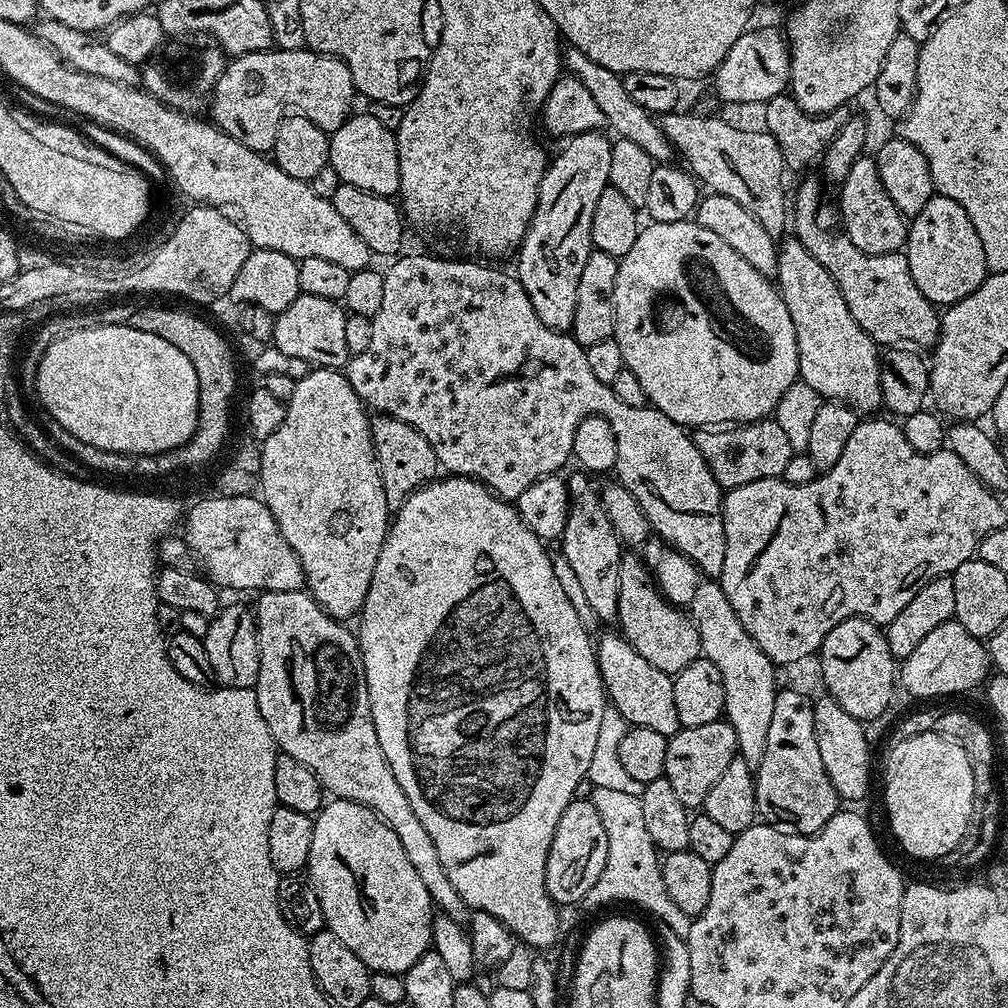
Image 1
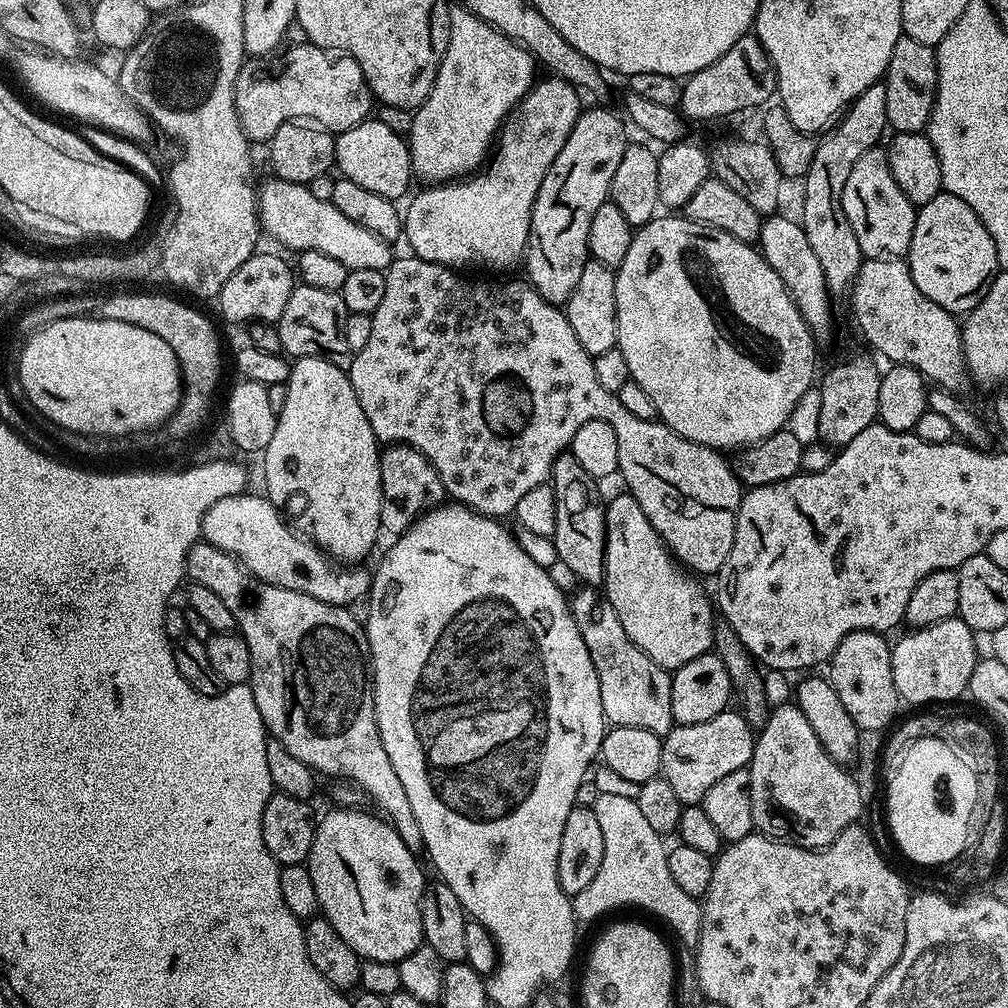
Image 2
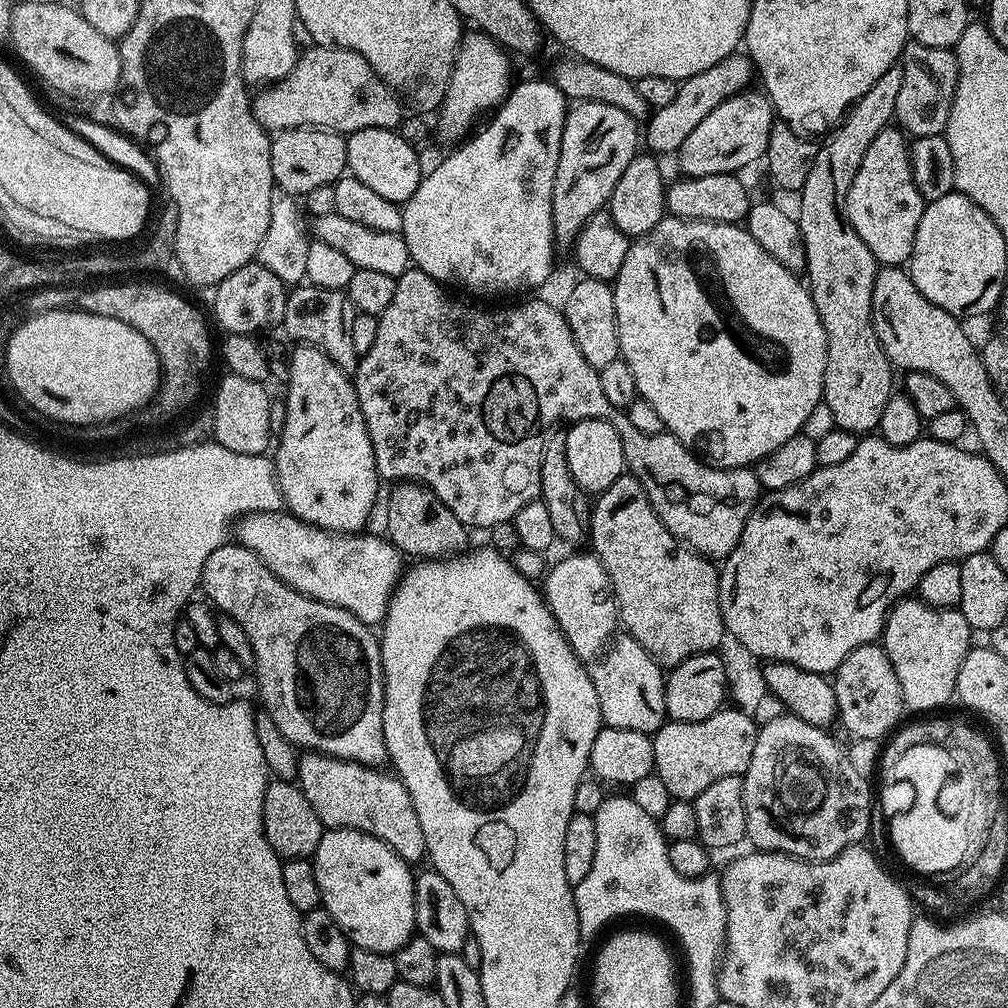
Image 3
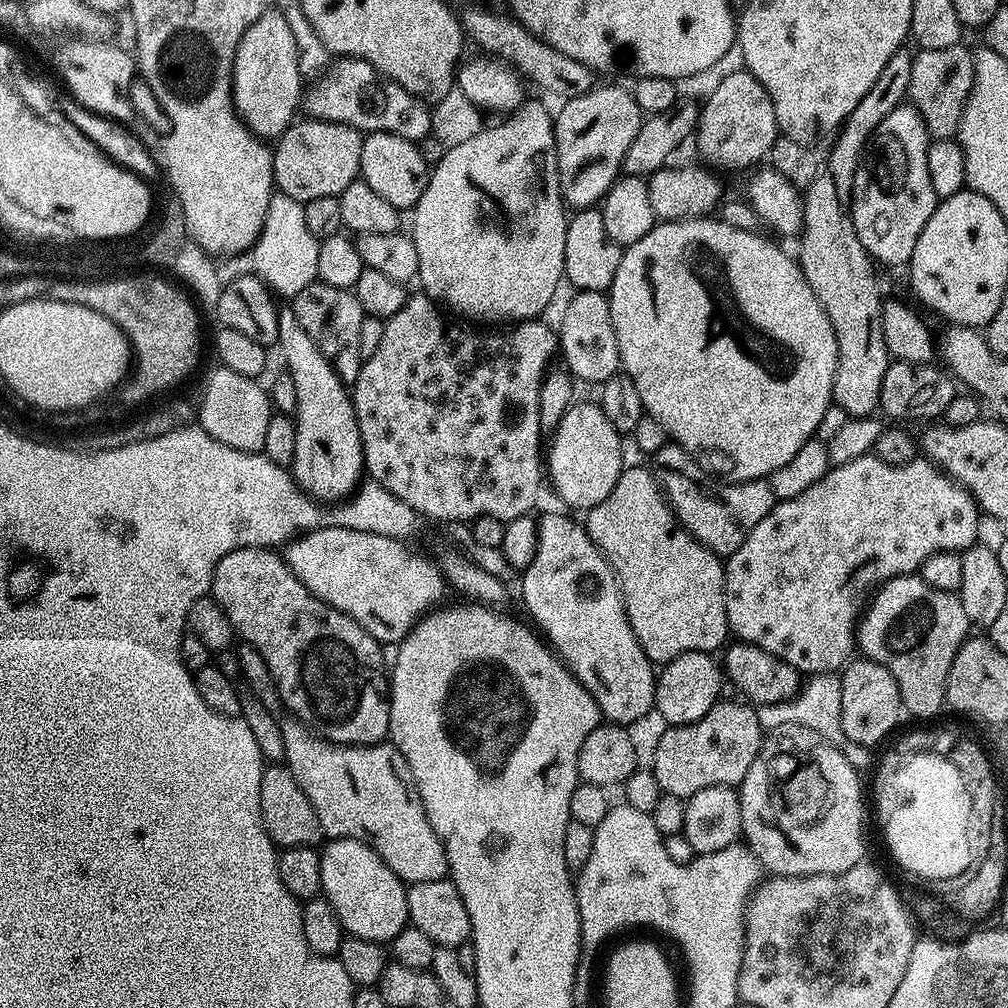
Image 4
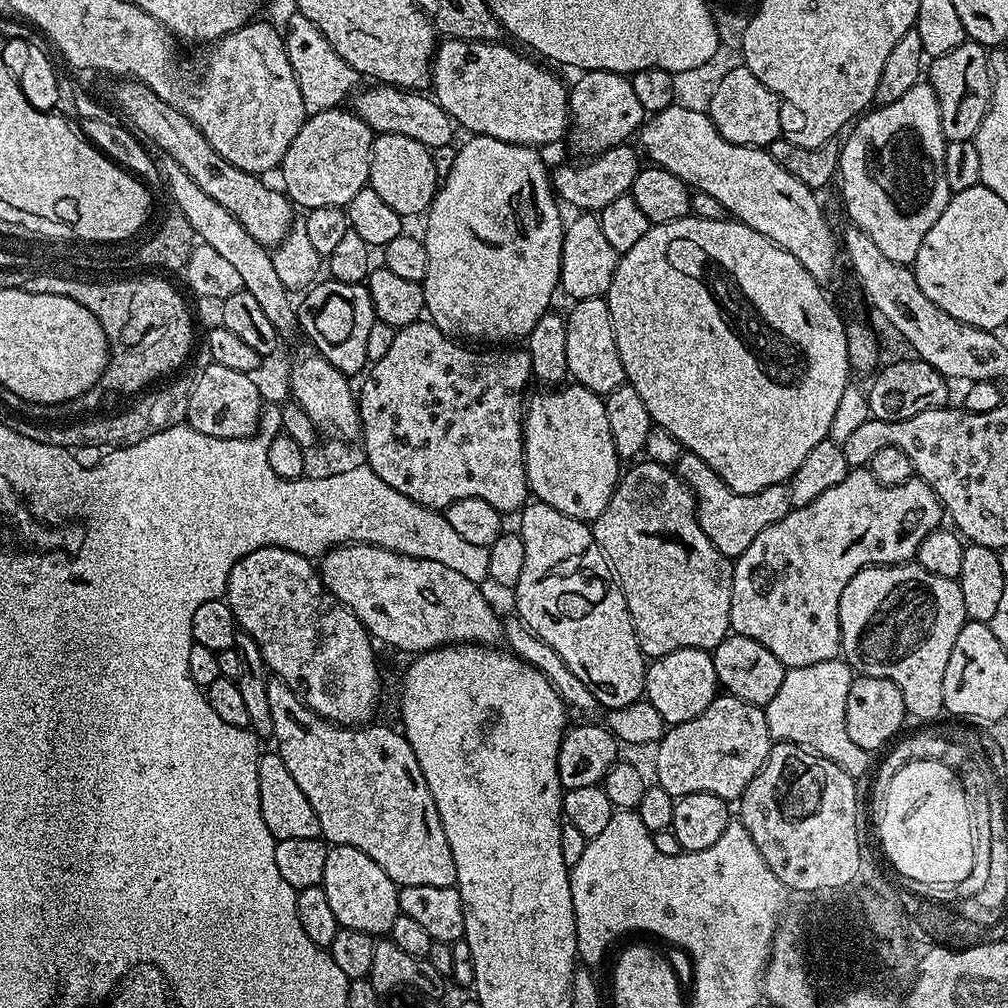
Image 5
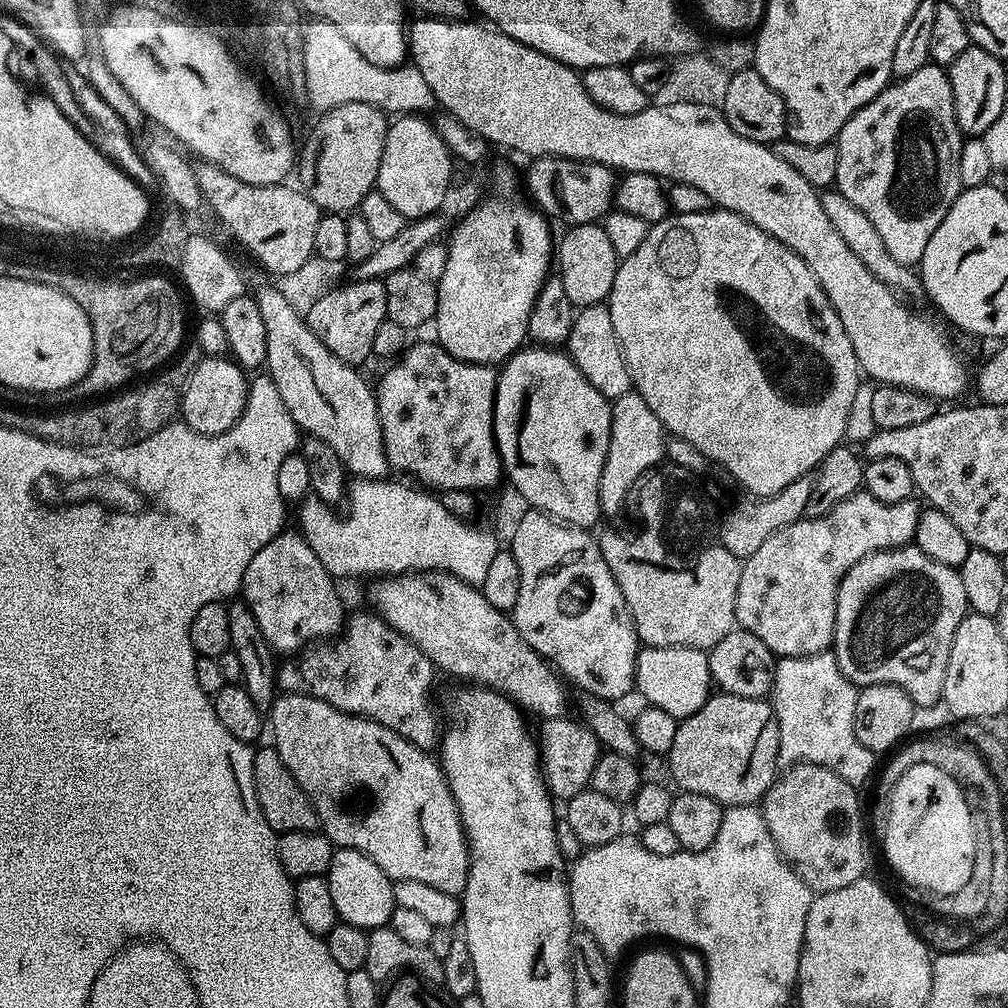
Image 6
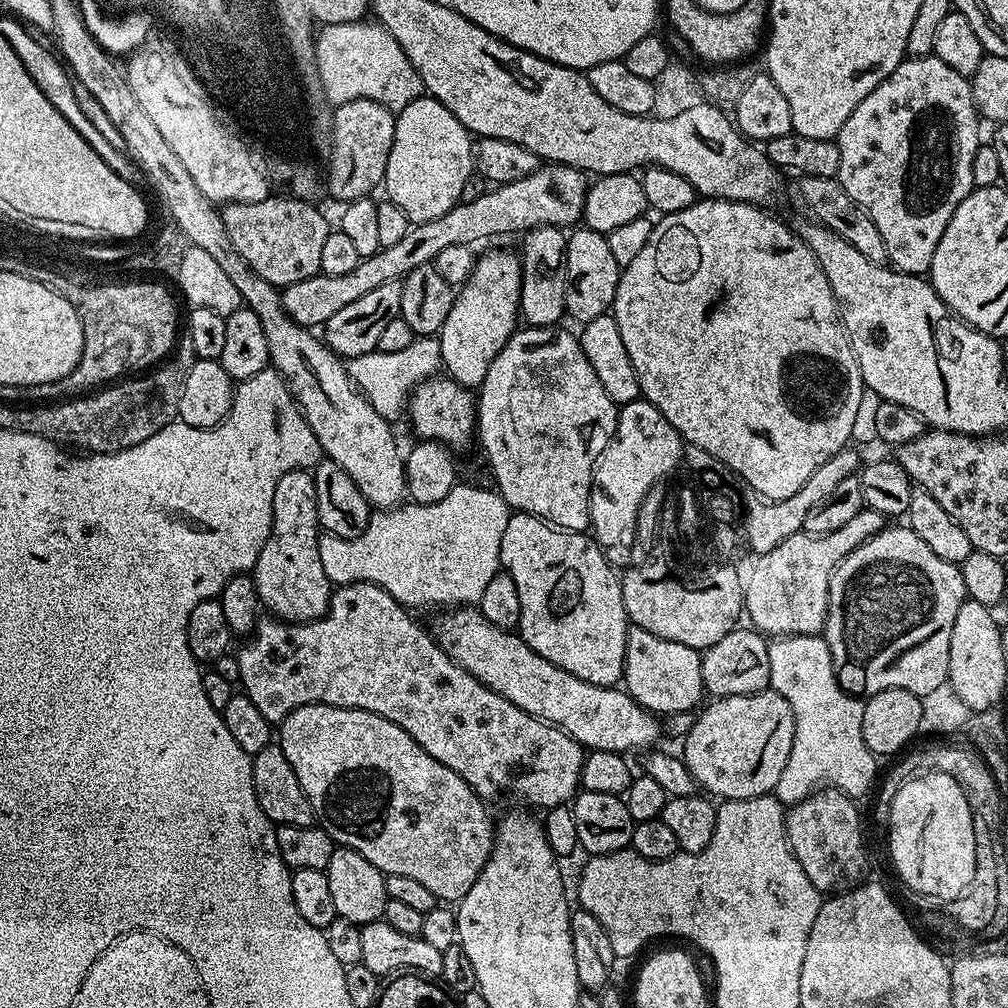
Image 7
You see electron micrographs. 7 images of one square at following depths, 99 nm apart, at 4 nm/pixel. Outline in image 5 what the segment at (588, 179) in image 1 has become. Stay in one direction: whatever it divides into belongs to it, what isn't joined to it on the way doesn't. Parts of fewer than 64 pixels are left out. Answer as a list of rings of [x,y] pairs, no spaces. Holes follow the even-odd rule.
[[[584,72],[568,93],[570,113],[570,140],[584,154],[599,154],[617,144],[631,141],[645,123],[646,113],[642,102],[634,95],[634,86],[627,75],[619,72]]]

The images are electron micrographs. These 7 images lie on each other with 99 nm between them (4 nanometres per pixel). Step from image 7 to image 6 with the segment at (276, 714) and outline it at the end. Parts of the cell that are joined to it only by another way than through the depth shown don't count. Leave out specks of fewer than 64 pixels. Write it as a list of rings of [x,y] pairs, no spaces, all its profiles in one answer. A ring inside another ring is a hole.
[[[367,611],[356,612],[353,616],[351,613],[335,642],[317,642],[295,658],[285,659],[288,661],[285,664],[283,661],[276,673],[277,685],[284,692],[317,696],[351,716],[364,716],[378,722],[414,746],[435,749],[438,728],[436,732],[436,716],[428,695],[438,677],[437,669],[410,638],[398,634],[398,630],[375,611]],[[567,715],[550,716],[538,728],[540,766],[544,769],[544,781],[557,801],[567,802],[574,794],[585,791],[591,785],[591,776],[602,753],[600,739],[579,719],[568,720]]]

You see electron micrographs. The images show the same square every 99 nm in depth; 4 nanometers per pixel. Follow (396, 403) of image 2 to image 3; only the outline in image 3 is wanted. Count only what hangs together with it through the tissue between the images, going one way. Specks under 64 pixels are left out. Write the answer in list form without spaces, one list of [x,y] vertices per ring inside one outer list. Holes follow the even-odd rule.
[[[409,266],[401,276],[396,277],[394,299],[378,317],[378,335],[374,337],[374,346],[370,346],[370,350],[359,357],[356,365],[354,373],[356,397],[358,406],[366,418],[366,430],[374,446],[374,462],[381,481],[423,484],[438,498],[442,498],[442,503],[449,508],[450,514],[454,514],[454,518],[458,518],[458,522],[462,522],[469,529],[496,528],[499,524],[507,525],[518,514],[518,510],[526,506],[526,502],[539,497],[544,438],[553,426],[559,425],[556,423],[560,419],[568,420],[567,422],[575,422],[581,418],[609,420],[622,438],[627,471],[634,478],[638,478],[638,482],[642,482],[642,490],[646,490],[646,498],[650,498],[650,506],[654,506],[658,518],[662,518],[666,530],[670,530],[674,538],[678,538],[680,543],[692,548],[699,556],[704,556],[713,562],[723,562],[734,550],[734,546],[738,546],[738,538],[742,538],[742,530],[762,495],[760,483],[751,467],[717,468],[697,456],[691,448],[686,447],[678,437],[667,430],[658,434],[642,434],[642,430],[636,429],[627,414],[619,408],[610,406],[606,393],[602,391],[598,369],[590,366],[586,358],[582,358],[582,350],[578,350],[578,342],[574,342],[574,334],[570,334],[570,326],[566,322],[563,311],[557,305],[555,308],[544,300],[528,300],[525,304],[512,304],[509,308],[471,308],[470,305],[455,300],[451,294],[453,295],[445,285],[430,278],[430,274],[415,266]]]

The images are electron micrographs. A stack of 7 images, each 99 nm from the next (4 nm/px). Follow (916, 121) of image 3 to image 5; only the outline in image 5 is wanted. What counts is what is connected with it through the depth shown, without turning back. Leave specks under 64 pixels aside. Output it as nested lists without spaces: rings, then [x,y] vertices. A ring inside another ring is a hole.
[[[965,39],[962,46],[954,46],[950,54],[931,57],[926,68],[926,82],[934,90],[938,98],[938,114],[942,116],[942,134],[945,141],[962,142],[973,139],[982,126],[982,118],[986,118],[986,110],[992,104],[992,75],[988,72],[989,49],[984,45]]]

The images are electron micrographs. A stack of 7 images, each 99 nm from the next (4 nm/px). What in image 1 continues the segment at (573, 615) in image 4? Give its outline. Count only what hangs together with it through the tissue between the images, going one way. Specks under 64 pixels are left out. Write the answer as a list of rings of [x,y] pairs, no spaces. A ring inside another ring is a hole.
[[[604,636],[595,645],[596,659],[600,663],[600,673],[611,707],[618,709],[629,725],[658,730],[658,734],[666,737],[673,736],[681,729],[678,709],[674,707],[673,677],[650,666],[650,662],[634,651],[627,640],[616,636]]]

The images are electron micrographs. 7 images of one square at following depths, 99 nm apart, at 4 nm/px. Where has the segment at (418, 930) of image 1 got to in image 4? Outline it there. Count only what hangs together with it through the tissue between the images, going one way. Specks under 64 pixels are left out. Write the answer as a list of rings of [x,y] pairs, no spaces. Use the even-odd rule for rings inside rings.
[[[329,839],[320,852],[320,861],[320,891],[340,919],[347,935],[372,940],[384,946],[403,928],[409,927],[406,885],[396,877],[394,870],[390,870],[390,866],[386,866],[386,862],[373,848],[357,840]]]

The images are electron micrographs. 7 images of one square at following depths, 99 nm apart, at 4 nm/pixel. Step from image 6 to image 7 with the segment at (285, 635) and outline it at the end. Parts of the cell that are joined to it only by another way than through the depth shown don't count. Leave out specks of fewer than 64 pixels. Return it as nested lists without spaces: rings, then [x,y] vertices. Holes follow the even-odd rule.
[[[311,471],[282,474],[282,478],[278,478],[278,486],[274,486],[272,522],[266,546],[262,546],[262,554],[258,554],[256,567],[250,573],[261,605],[267,611],[269,608],[275,619],[290,624],[307,624],[327,614],[334,585],[322,566],[321,535]]]

